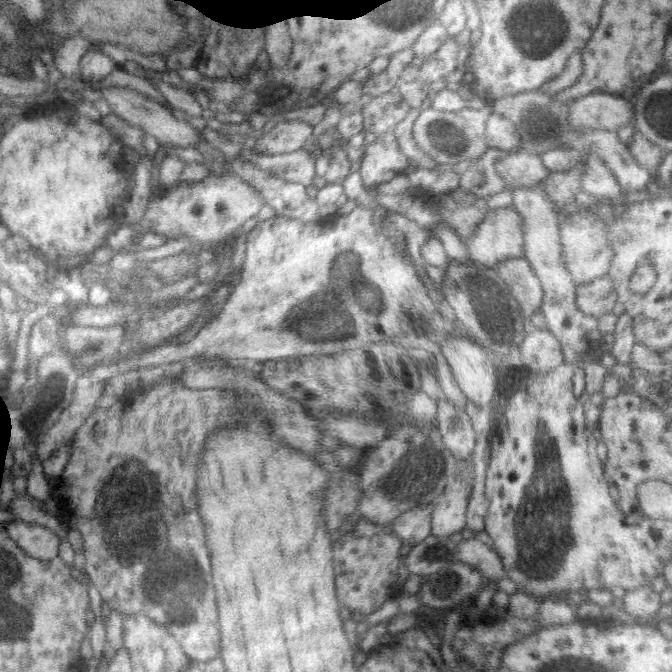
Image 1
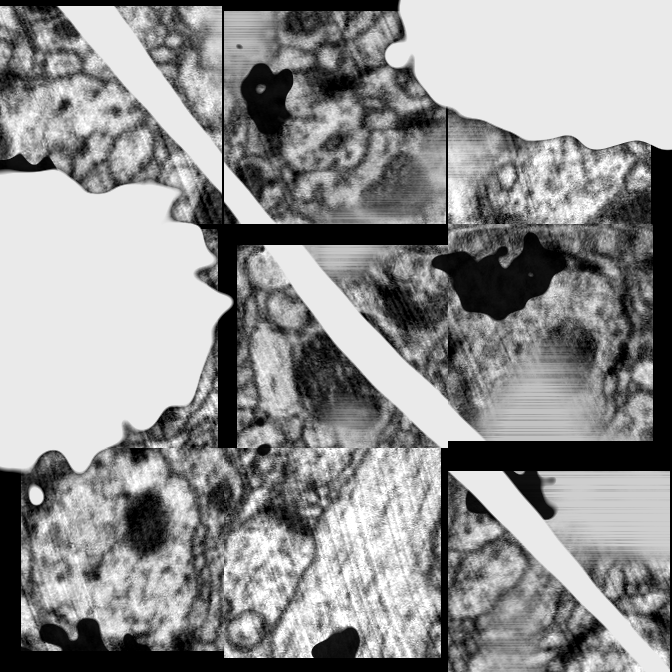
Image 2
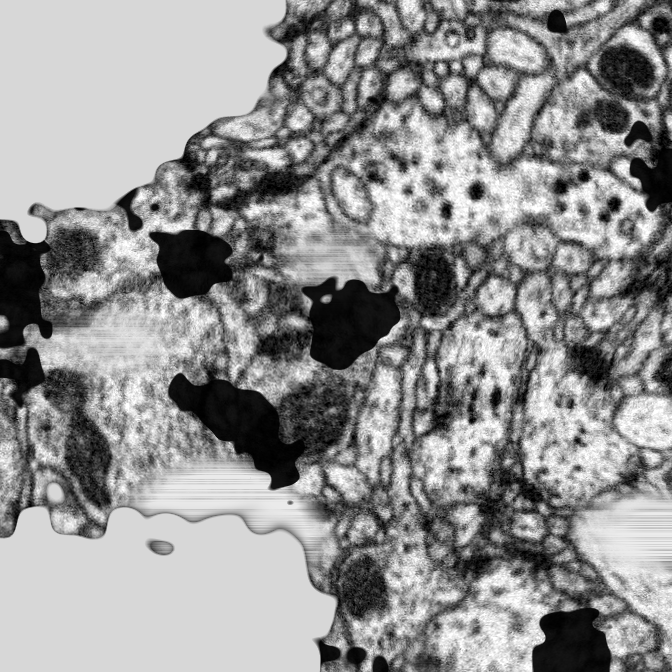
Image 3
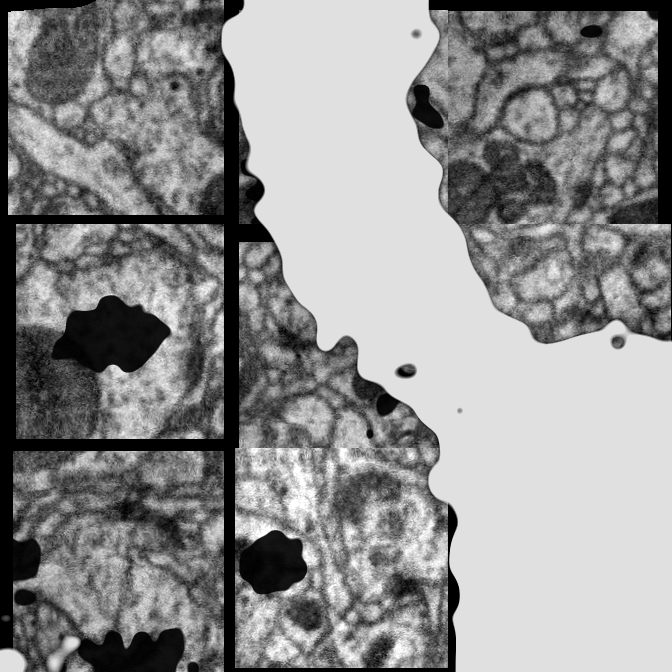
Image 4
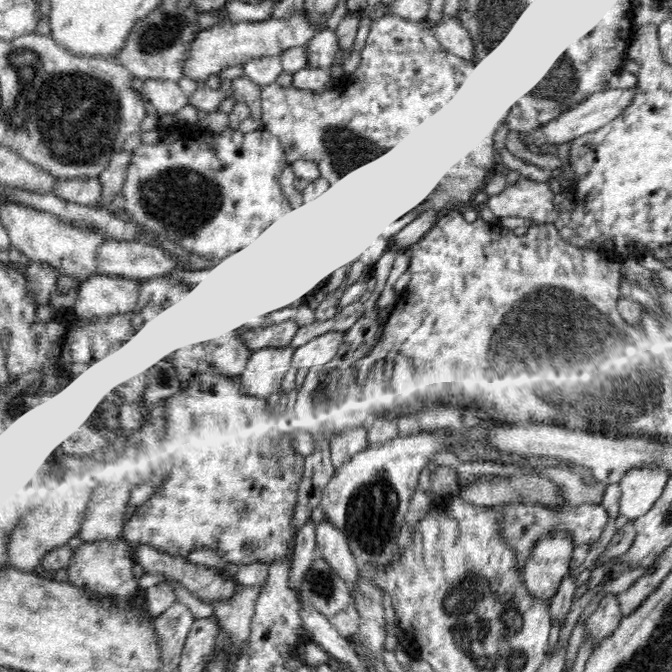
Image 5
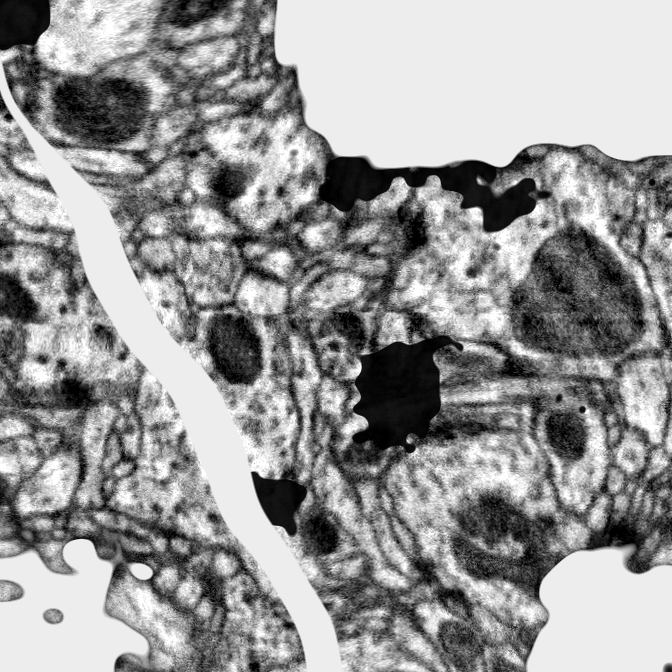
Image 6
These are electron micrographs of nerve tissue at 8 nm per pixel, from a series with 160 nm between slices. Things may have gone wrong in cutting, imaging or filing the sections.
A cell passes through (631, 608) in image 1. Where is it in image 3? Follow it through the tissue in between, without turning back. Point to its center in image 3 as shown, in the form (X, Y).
(528, 526)

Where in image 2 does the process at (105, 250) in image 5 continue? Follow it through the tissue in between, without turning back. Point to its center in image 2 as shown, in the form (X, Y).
(131, 153)

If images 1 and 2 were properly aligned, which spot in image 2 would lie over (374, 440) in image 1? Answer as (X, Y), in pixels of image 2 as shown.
(407, 328)

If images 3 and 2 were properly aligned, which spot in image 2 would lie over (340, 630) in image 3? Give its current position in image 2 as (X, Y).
(232, 544)

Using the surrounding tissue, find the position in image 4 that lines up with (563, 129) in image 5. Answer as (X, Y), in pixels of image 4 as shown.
(33, 143)

